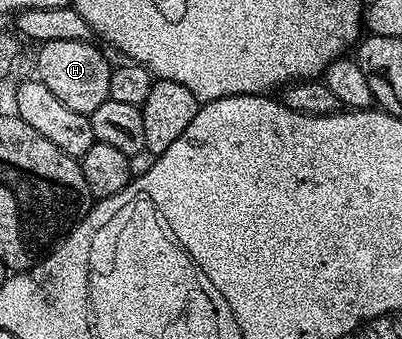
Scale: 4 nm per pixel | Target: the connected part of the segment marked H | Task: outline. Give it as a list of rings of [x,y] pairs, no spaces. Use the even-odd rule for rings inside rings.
[[[56,39],[55,41],[41,42],[37,49],[38,58],[34,61],[35,67],[38,68],[37,80],[42,81],[44,87],[48,87],[48,91],[52,91],[52,95],[56,95],[56,99],[60,99],[60,103],[64,103],[64,107],[72,107],[72,111],[88,115],[92,111],[96,111],[96,107],[100,107],[100,103],[110,100],[108,83],[110,82],[112,65],[111,62],[106,62],[105,55],[94,46],[94,43],[73,41],[72,39]]]

